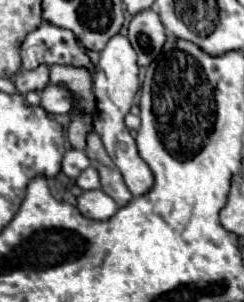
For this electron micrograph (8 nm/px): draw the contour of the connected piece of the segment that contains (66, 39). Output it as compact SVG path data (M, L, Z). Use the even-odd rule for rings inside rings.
M47 20L41 22L41 26L27 34L27 38L21 44L21 60L23 70L33 70L39 64L63 64L63 66L75 66L85 68L93 76L93 62L87 56L87 50L81 48L77 36L69 32L67 28L57 28L55 24L49 24Z

